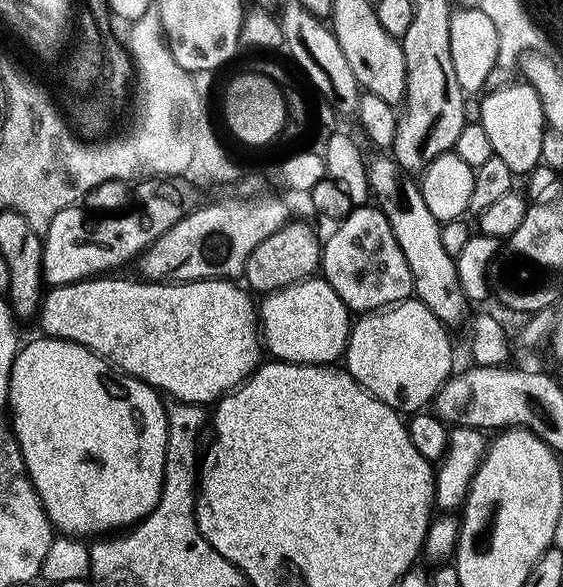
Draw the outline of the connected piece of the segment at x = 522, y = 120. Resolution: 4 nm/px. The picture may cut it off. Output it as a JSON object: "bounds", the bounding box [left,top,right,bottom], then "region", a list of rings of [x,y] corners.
{"bounds":[480,81,544,176],"region":[[[527,81],[508,83],[492,91],[480,103],[480,127],[488,138],[491,154],[502,157],[513,176],[527,176],[541,166],[544,155],[544,110],[538,93]]]}

